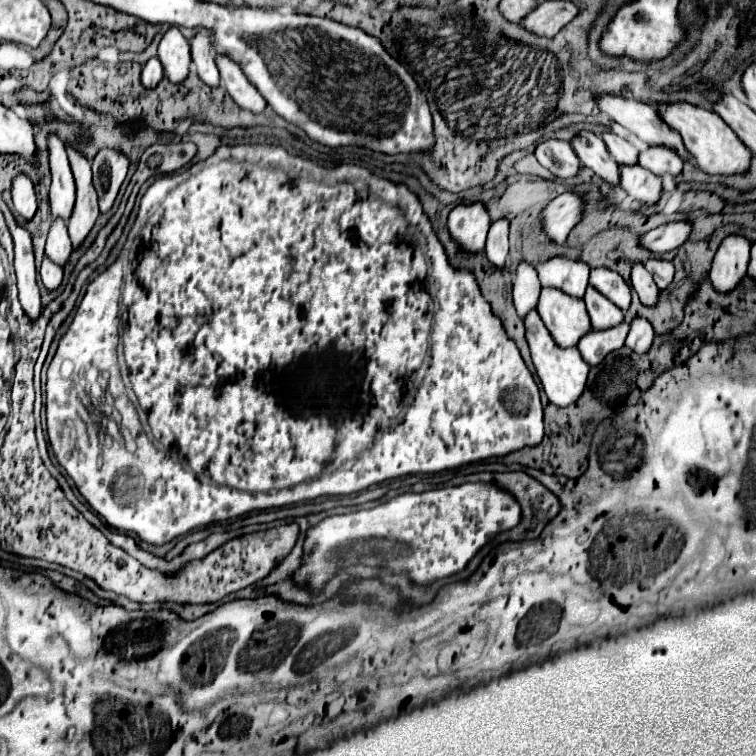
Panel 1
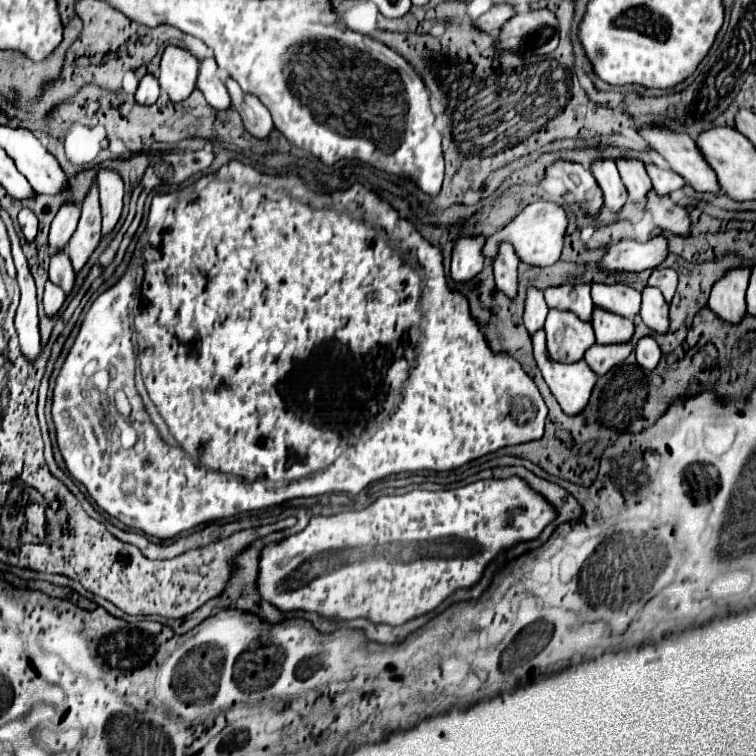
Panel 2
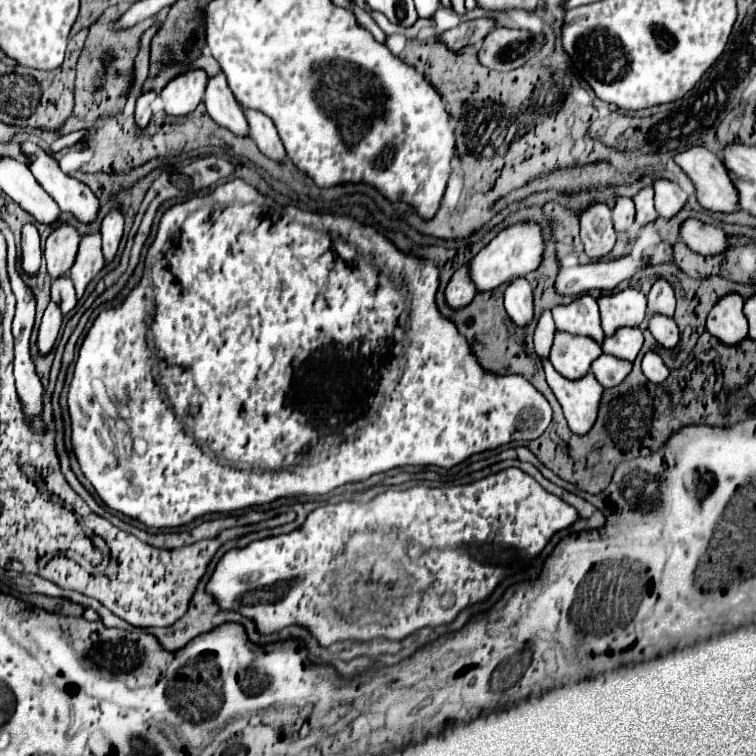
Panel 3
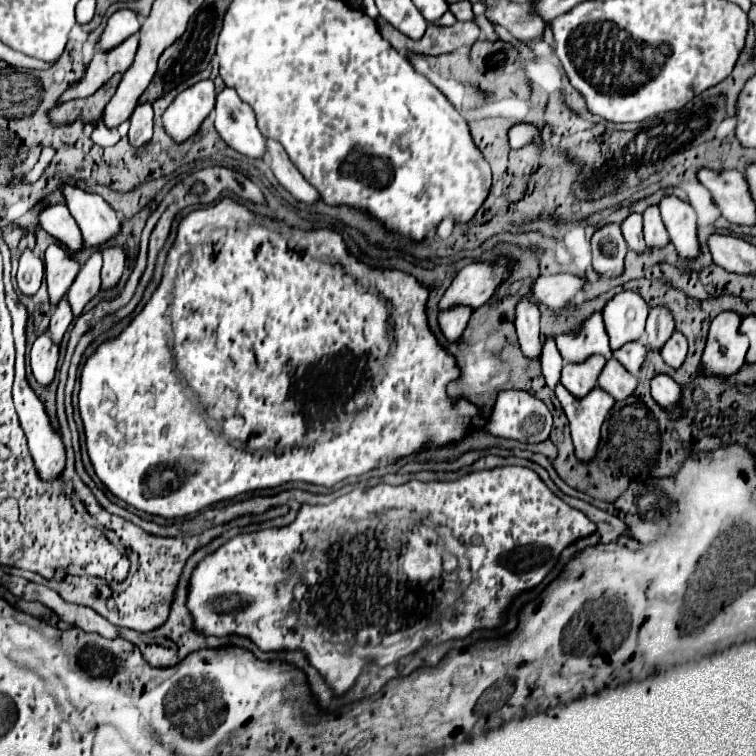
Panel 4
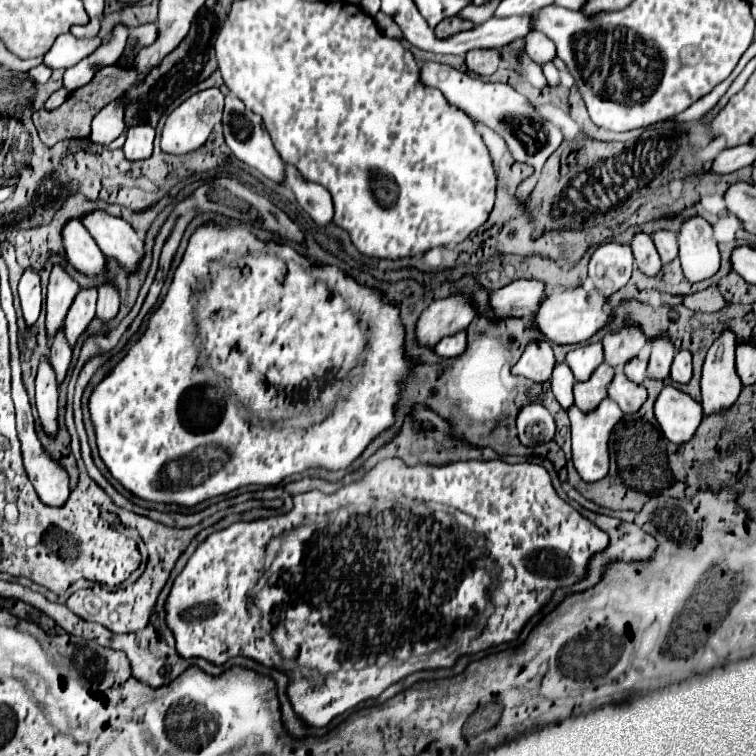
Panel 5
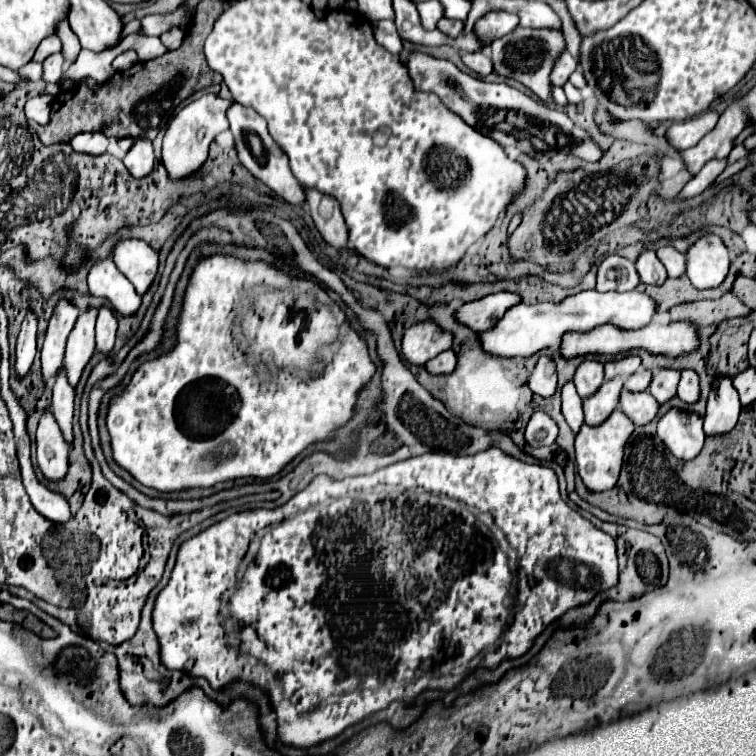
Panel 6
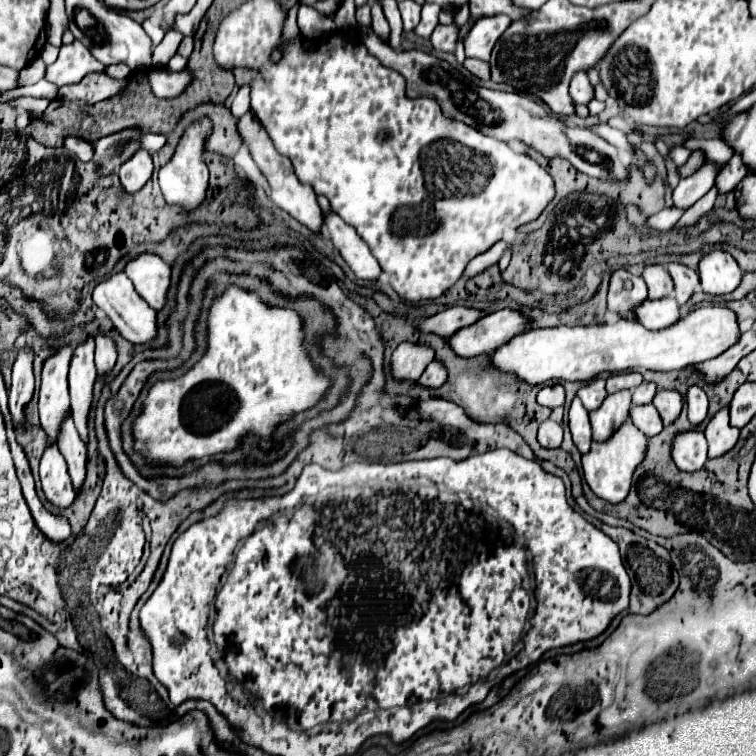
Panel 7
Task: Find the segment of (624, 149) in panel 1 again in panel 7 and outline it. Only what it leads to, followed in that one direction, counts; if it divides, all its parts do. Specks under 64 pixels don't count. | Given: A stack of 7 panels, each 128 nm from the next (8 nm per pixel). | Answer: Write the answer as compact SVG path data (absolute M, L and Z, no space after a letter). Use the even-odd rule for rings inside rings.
M668 262L666 270L670 272L672 280L674 280L674 296L678 300L678 304L682 306L682 312L690 312L690 306L686 304L692 296L692 292L698 286L698 274L696 270L680 264L680 262Z

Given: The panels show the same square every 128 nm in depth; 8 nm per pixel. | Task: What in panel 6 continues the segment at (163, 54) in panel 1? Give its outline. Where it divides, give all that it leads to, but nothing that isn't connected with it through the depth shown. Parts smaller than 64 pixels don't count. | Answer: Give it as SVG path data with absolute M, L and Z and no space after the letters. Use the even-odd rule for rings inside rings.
M208 92L172 116L172 120L168 122L166 134L164 134L164 142L162 142L162 162L170 178L176 178L176 180L188 178L204 164L210 142L220 130L228 128L228 120L226 120L228 106L230 106L230 100L224 100L218 94Z

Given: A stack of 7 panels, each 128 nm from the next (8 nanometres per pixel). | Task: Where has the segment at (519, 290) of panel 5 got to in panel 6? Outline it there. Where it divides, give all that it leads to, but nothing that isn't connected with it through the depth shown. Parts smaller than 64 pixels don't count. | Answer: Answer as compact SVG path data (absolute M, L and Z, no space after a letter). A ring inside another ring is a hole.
M496 292L488 294L480 300L466 302L456 308L456 318L462 324L468 324L468 328L476 332L484 332L488 328L494 328L496 322L508 312L508 308L520 304L522 298L520 294L514 292Z

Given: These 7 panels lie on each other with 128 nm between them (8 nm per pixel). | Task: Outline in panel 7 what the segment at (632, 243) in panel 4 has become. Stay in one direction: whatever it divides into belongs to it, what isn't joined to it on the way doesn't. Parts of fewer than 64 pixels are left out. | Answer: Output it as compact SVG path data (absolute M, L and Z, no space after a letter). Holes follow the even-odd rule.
M648 264L644 268L644 272L642 272L642 278L644 278L646 286L648 286L648 296L652 300L664 298L664 296L674 292L672 278L670 278L668 270L662 264Z

